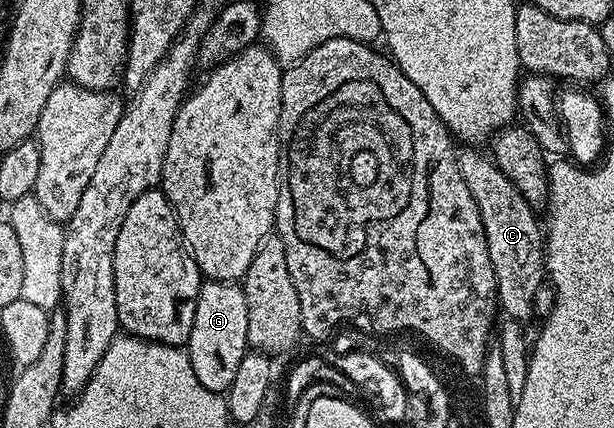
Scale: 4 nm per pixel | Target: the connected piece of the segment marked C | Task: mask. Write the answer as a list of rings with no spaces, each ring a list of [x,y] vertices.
[[[464,146],[457,151],[456,161],[474,202],[478,202],[486,246],[490,250],[490,266],[494,266],[499,311],[509,320],[528,322],[534,316],[536,291],[546,280],[546,236],[541,221],[540,224],[536,221],[537,209],[532,208],[530,202],[522,198],[518,186],[498,170],[491,155],[484,153],[483,156],[475,147]]]

